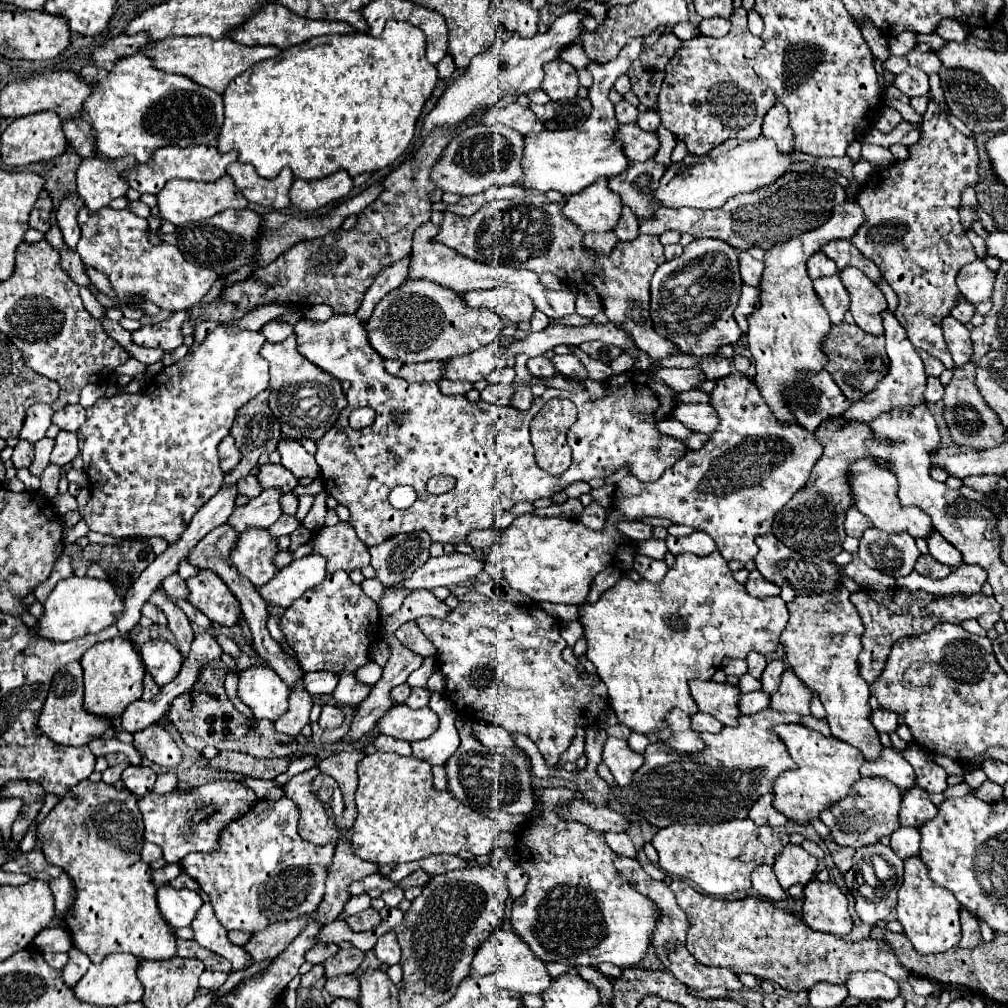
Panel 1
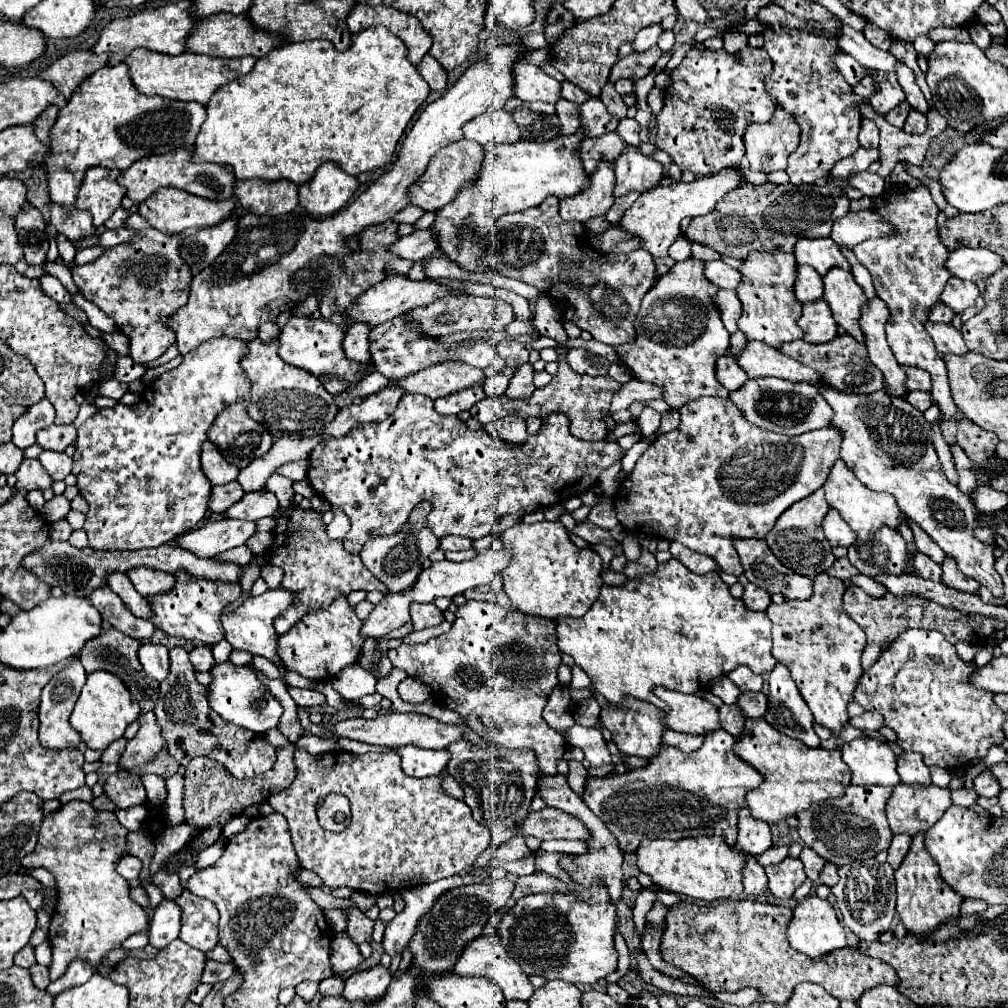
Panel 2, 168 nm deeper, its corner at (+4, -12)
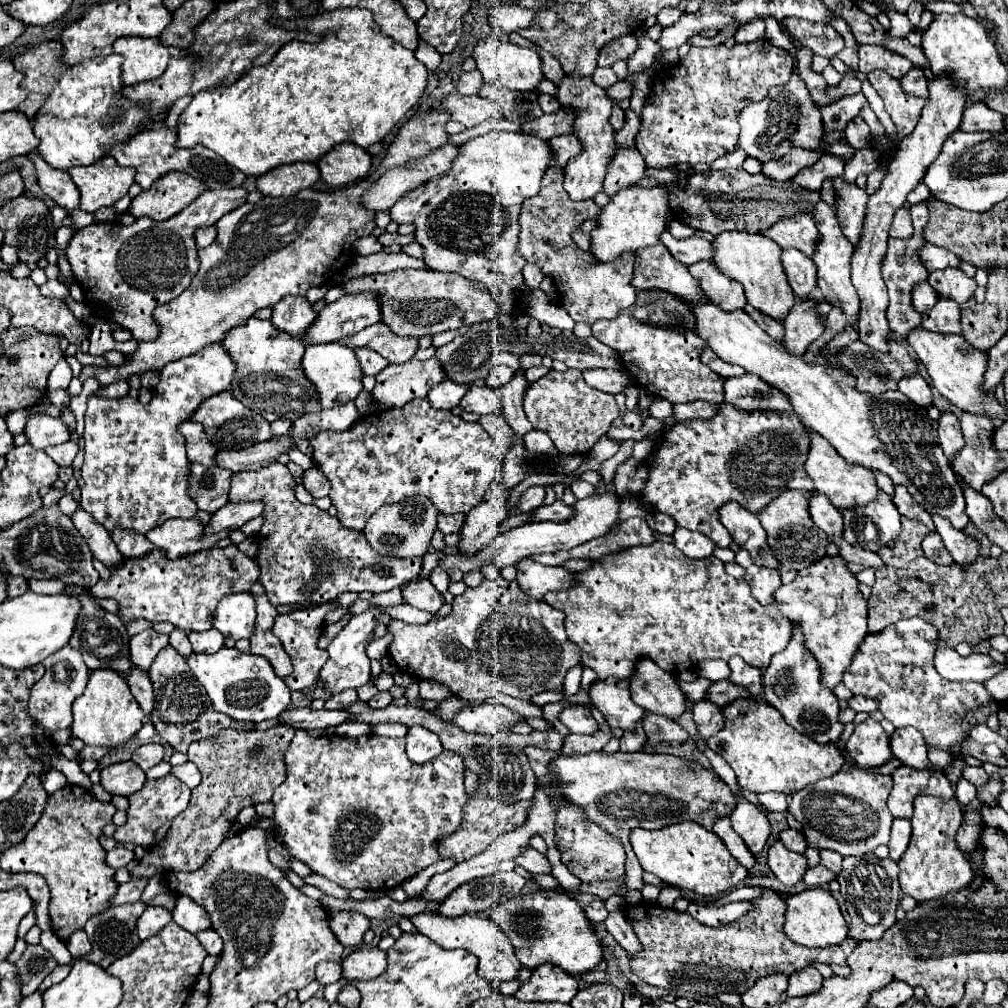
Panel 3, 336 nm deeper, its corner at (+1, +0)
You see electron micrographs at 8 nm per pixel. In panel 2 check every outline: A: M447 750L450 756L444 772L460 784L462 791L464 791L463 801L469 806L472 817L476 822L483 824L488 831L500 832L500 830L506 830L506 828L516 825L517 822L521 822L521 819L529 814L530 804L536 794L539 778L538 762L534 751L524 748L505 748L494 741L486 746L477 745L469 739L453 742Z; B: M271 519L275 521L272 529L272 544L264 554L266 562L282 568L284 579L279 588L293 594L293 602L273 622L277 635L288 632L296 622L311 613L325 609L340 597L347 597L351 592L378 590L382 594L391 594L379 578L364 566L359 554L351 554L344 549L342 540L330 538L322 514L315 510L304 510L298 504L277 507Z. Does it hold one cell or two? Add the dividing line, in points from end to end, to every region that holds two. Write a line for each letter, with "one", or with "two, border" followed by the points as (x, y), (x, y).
A: one
B: one

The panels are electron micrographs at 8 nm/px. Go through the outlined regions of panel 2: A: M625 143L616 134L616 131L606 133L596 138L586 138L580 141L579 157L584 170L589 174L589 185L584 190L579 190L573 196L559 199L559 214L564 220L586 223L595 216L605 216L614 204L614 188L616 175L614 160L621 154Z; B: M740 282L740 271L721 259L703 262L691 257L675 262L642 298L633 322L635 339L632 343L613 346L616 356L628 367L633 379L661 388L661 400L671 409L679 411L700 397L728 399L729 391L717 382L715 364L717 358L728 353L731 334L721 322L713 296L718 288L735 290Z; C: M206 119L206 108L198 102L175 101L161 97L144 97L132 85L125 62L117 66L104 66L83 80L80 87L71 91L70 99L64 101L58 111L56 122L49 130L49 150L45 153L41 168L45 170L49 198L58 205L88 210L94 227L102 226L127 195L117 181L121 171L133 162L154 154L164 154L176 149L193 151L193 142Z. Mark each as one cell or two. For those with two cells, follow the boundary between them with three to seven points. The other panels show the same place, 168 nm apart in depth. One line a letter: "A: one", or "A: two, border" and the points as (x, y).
A: two, border (612, 163), (606, 158), (602, 158), (589, 175)
B: two, border (704, 262), (702, 275), (717, 288)
C: two, border (120, 171), (98, 165), (92, 166), (81, 179), (73, 202), (74, 206)

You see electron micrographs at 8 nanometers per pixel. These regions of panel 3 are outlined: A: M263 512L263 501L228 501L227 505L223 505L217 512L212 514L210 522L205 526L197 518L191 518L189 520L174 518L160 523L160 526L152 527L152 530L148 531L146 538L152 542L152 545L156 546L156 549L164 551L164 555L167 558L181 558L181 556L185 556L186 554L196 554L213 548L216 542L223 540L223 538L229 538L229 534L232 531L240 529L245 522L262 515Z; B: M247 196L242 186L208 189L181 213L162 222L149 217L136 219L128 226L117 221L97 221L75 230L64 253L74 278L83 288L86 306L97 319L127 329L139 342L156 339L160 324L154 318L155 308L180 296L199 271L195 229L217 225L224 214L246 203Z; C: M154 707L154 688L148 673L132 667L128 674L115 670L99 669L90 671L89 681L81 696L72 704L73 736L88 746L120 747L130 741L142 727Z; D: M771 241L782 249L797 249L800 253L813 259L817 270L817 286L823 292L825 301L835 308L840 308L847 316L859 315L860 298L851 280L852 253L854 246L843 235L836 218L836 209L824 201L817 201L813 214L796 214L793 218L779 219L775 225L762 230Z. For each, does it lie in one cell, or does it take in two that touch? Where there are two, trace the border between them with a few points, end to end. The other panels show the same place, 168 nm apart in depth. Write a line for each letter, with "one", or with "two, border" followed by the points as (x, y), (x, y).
A: two, border (204, 526), (203, 531), (205, 533), (217, 533), (226, 528), (232, 530)
B: one
C: two, border (120, 674), (134, 697), (147, 719)
D: two, border (813, 214), (819, 233), (819, 240), (812, 258)

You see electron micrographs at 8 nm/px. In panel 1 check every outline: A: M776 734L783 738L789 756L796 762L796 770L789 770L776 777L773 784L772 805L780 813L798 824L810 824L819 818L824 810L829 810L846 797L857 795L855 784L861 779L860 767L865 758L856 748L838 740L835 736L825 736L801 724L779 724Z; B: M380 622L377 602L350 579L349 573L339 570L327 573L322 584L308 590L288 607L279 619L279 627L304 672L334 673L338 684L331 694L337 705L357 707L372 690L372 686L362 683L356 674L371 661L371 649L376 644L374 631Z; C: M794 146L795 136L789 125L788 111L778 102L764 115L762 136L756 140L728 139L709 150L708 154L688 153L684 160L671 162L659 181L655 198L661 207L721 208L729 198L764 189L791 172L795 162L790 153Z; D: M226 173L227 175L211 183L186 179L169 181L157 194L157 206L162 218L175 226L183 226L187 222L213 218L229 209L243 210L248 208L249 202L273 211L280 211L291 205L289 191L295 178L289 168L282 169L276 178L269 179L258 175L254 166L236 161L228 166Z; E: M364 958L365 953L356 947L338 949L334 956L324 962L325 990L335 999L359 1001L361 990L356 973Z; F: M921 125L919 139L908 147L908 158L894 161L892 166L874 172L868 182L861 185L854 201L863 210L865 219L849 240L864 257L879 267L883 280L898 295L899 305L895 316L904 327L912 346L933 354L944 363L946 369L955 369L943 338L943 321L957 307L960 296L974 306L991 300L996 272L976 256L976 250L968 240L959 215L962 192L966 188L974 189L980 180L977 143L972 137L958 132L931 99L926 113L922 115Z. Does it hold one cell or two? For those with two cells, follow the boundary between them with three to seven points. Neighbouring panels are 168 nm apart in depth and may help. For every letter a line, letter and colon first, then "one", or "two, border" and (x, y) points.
A: one
B: one
C: two, border (762, 136), (768, 137), (781, 151), (789, 153)
D: two, border (226, 175), (231, 178), (234, 188), (249, 201)
E: two, border (355, 974), (349, 973), (327, 979)
F: two, border (977, 259), (964, 265), (955, 275), (955, 283), (960, 295)

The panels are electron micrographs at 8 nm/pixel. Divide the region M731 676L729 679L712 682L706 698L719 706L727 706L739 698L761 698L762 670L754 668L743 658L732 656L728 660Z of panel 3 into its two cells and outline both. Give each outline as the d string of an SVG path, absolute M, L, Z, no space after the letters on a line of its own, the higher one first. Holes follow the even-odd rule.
M736 655L728 660L728 665L731 670L729 681L740 688L747 689L752 697L761 698L762 670L750 666L743 658Z
M729 679L712 683L708 688L706 698L708 698L708 701L715 702L716 705L727 706L727 704L731 704L731 702L739 698L752 697L752 694L748 693L747 689L740 688L730 682Z

